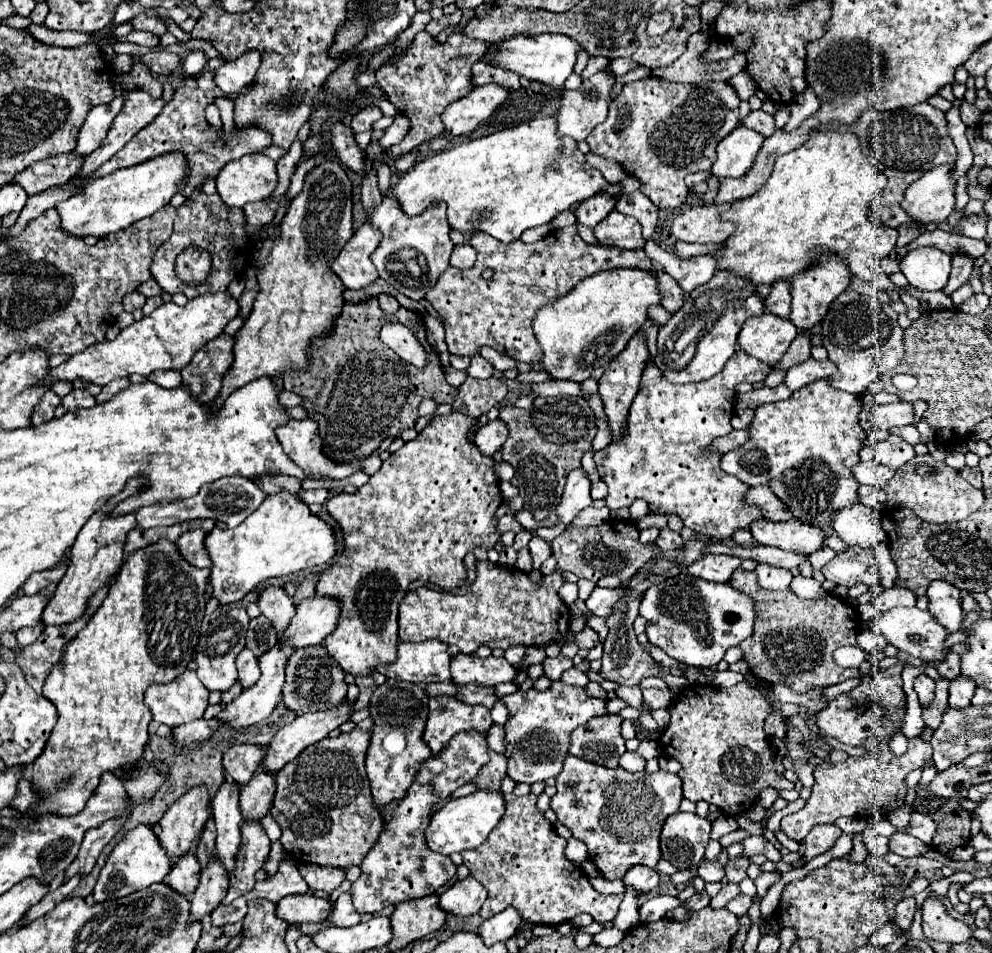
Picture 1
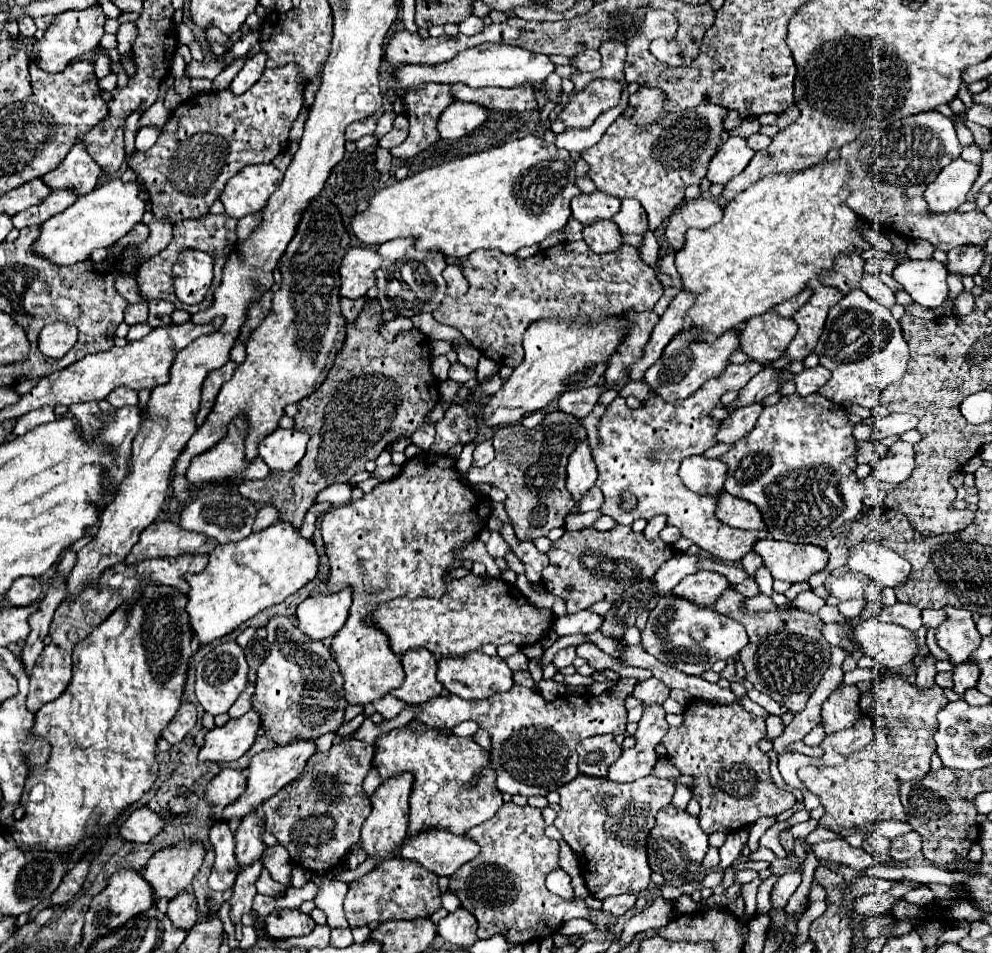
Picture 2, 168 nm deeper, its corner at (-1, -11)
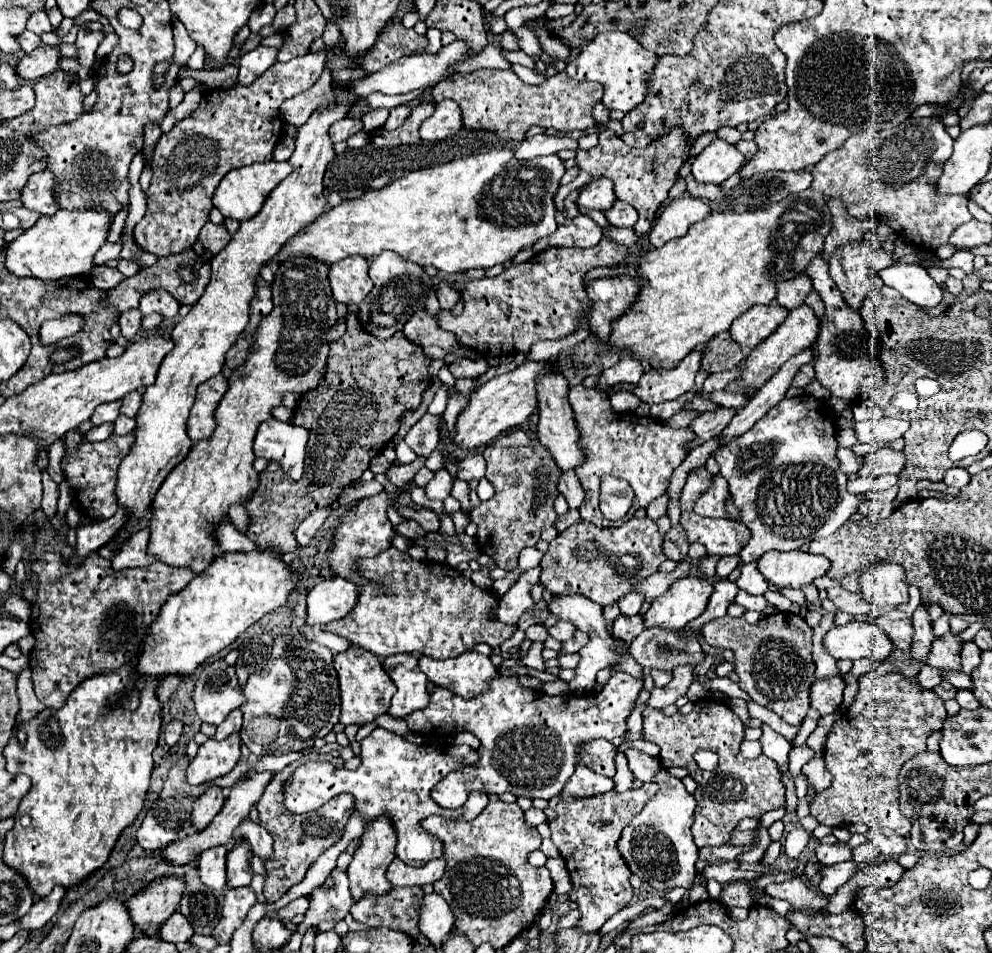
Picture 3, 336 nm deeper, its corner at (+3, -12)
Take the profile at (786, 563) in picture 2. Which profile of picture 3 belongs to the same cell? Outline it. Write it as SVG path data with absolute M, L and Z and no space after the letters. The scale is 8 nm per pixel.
M793 550L793 552L767 552L761 560L757 560L757 566L769 584L775 584L779 588L801 590L815 578L825 576L831 564L825 556Z

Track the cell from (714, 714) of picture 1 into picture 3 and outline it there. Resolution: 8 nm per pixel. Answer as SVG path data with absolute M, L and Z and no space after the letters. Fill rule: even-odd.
M711 698L699 700L691 714L667 716L663 710L645 708L643 710L643 734L645 740L655 742L661 748L661 764L663 766L683 766L691 772L693 780L699 784L695 790L697 808L695 822L691 826L693 842L697 848L703 846L721 846L729 840L729 830L747 816L763 816L769 810L775 810L785 804L785 788L781 784L781 772L777 764L759 756L755 760L747 760L739 752L739 744L743 740L743 722L739 716L723 702L713 702ZM697 748L709 748L719 754L719 764L713 772L699 770L693 762L693 752Z

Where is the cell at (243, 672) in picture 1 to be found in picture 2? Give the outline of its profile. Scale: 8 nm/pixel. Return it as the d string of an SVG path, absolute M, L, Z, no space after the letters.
M247 683L245 691L239 695L239 699L233 703L233 707L229 709L229 717L241 717L245 715L249 709L251 709L251 703L253 703L253 693L255 693L255 683Z

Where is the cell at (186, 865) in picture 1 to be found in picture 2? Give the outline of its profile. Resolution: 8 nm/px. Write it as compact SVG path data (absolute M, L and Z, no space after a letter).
M181 891L177 897L173 897L169 901L169 909L167 909L169 919L173 919L173 923L177 927L183 927L185 931L189 927L193 927L193 923L197 923L197 899L191 891Z

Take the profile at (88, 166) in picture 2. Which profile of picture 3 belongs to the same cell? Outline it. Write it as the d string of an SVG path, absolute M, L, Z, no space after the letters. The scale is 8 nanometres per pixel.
M49 170L33 174L21 192L23 208L39 212L41 216L53 216L59 210L53 196L53 184L55 180Z

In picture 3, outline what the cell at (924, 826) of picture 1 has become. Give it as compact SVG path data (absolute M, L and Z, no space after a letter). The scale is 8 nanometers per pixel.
M869 828L867 838L879 848L885 858L897 860L903 852L907 852L907 840L889 828Z

